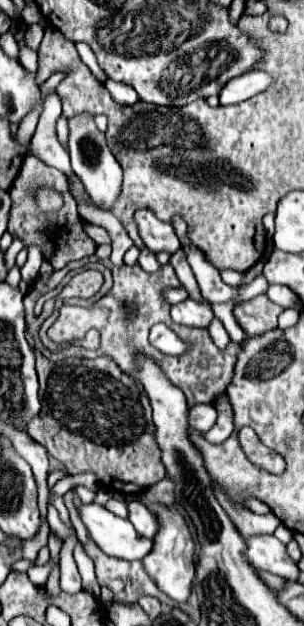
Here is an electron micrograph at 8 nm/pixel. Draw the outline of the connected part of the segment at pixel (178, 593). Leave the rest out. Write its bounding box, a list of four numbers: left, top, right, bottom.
[140,498,194,604]

